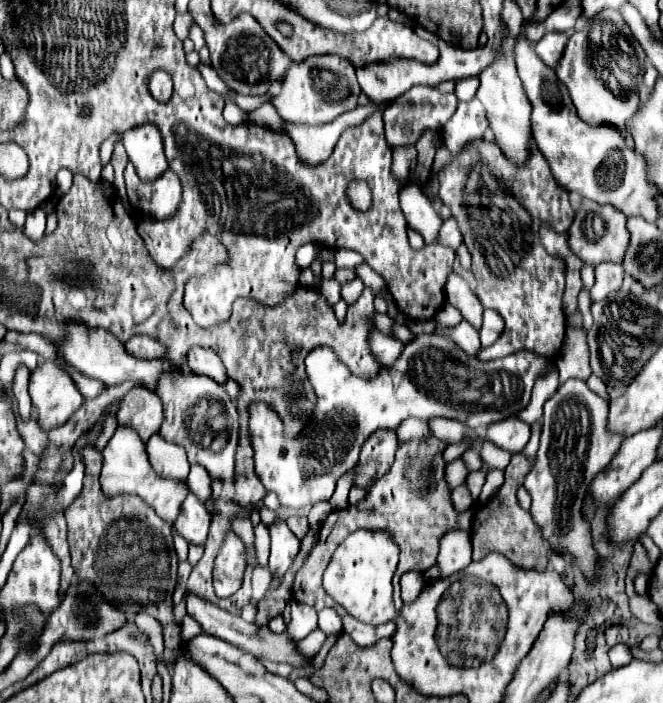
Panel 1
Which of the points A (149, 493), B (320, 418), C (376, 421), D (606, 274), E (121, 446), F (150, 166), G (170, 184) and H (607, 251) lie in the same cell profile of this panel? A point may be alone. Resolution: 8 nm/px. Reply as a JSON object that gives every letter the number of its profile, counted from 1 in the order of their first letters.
{"A":1,"B":2,"C":2,"D":3,"E":1,"F":4,"G":5,"H":6}

